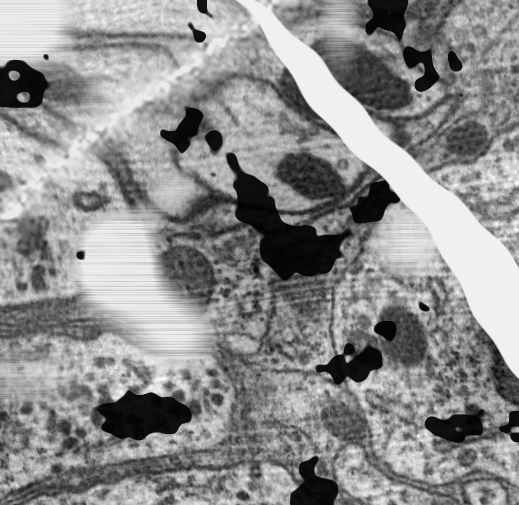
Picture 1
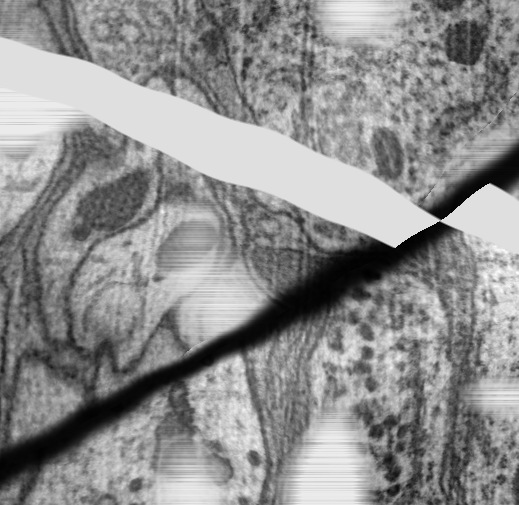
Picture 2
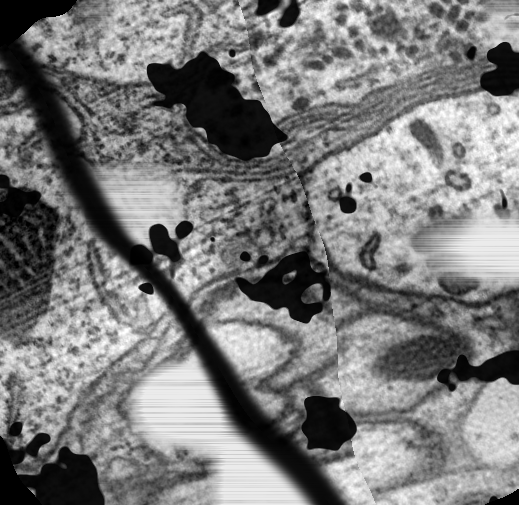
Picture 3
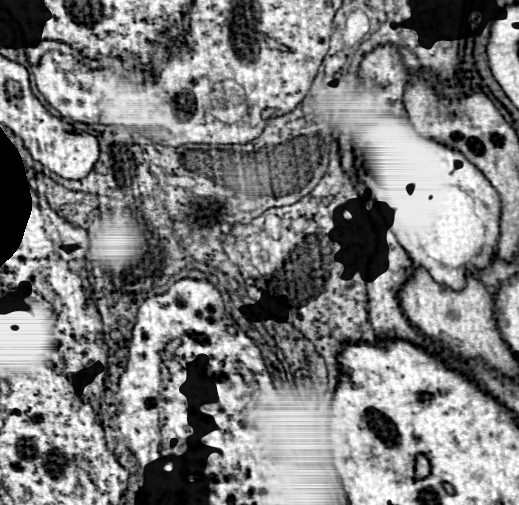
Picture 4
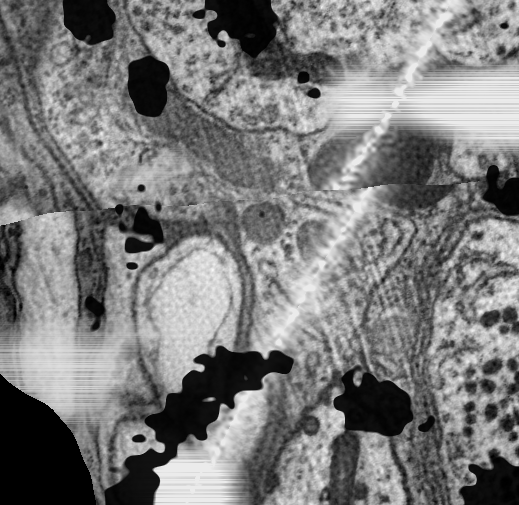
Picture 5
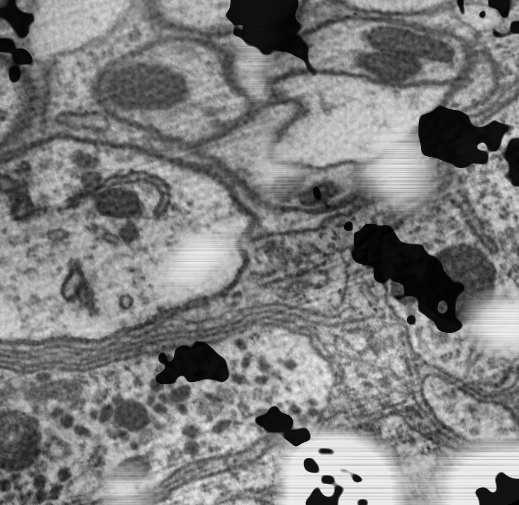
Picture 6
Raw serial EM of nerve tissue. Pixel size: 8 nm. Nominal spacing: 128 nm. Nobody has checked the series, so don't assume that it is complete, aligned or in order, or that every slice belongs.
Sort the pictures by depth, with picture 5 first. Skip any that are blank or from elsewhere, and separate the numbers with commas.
5, 4, 2, 1, 3, 6

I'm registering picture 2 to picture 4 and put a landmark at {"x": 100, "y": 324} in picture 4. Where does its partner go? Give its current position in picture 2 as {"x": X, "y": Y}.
{"x": 479, "y": 318}

